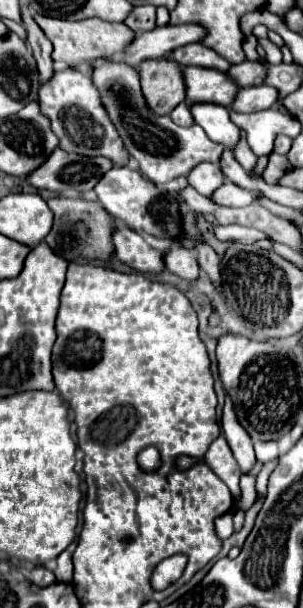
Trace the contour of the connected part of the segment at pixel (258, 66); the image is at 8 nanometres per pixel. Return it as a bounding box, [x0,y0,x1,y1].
[228,58,266,86]

